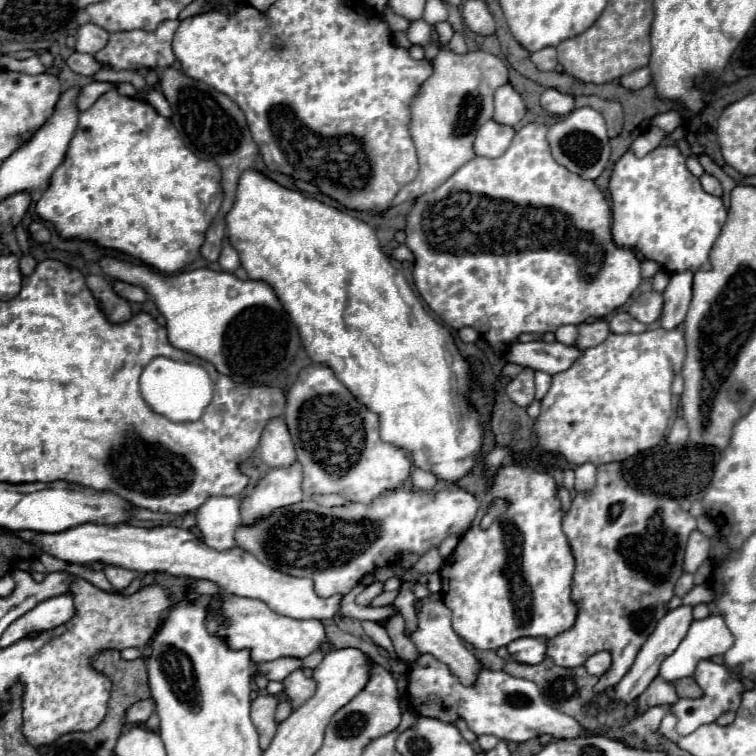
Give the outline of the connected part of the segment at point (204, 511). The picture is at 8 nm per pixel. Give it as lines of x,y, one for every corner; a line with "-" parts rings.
211,497
197,509
197,527
203,541
219,551
235,547
235,527
239,527
239,521
237,497

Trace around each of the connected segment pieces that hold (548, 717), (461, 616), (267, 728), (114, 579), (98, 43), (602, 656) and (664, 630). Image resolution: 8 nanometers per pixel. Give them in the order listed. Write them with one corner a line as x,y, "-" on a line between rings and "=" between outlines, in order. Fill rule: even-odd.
421,655
415,663
409,665
407,695
413,709
421,717
435,717
445,723
453,723
457,717
463,717
475,735
499,735
503,741
527,741
543,733
549,733
557,739
577,739
609,733
609,727
597,731
585,729
577,719
549,707
533,681
517,679
503,671
485,669
473,687
463,687
459,679
451,675
449,667
437,661
433,655
=
517,463
501,467
493,479
493,487
483,495
479,519
459,539
453,555
445,559
445,565
439,569
443,579
441,595
443,603
453,613
455,633
477,649
495,651
519,637
555,637
567,631
577,617
577,607
571,599
571,575
575,569
575,559
561,529
563,511
555,493
553,477
545,471
535,471
533,467
-
495,497
507,499
509,509
495,519
489,529
481,529
479,519
483,517
483,511
487,511
487,503
491,503
=
259,695
257,699
251,701
251,719
257,727
259,733
259,745
265,751
275,735
275,711
277,711
279,699
275,695
=
107,565
105,573
107,573
107,579
111,581
111,585
115,589
125,589
137,575
135,571
129,571
129,569
123,569
123,567
113,567
113,565
=
85,23
77,29
77,43
75,43
75,51
81,53
95,53
99,49
103,49
107,45
109,33
105,29
101,29
95,23
=
607,651
595,653
585,661
585,669
595,677
601,677
609,667
611,667
611,655
=
681,605
673,611
667,611
667,615
657,623
655,631
649,635
649,639
645,641
645,645
641,647
633,667
629,669
629,673
621,679
621,683
615,687
615,693
617,693
617,701
623,701
623,703
629,703
629,701
635,701
651,683
651,679
655,679
655,675
659,673
659,665
663,663
663,659
667,655
671,655
671,651
675,651
675,647
683,641
683,637
687,635
687,629
693,621
693,607
691,605

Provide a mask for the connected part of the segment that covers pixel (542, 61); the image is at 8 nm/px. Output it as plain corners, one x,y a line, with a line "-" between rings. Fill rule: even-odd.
545,47
541,51
531,53
531,61
541,71
555,71
555,67
557,67
557,51
553,47

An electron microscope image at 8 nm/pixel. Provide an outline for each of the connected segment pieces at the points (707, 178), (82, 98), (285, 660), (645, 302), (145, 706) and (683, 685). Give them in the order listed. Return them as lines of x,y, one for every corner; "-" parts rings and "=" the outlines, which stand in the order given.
703,173
703,175
701,175
701,187
703,187
707,193
717,195
717,197
721,197
721,193
723,193
721,183
719,183
713,175
709,175
709,173
=
97,81
85,85
79,91
79,95
77,95
77,101
75,101
77,103
77,109
79,111
87,111
99,99
99,95
103,95
105,91
109,91
111,87
113,87
113,83
97,83
=
281,657
281,659
269,661
269,663
261,663
261,665
257,665
257,669
261,669
267,675
267,679
271,679
271,681
283,681
289,673
299,669
301,663
303,661
297,657
=
649,291
649,293
641,293
637,299
633,299
633,303
629,307
629,315
639,319
641,323
649,325
659,319
661,309
663,309
663,295
657,291
=
143,699
133,703
125,715
125,729
131,729
137,723
145,723
153,711
155,711
153,699
=
681,679
677,683
677,693
679,693
679,697
687,697
687,699
699,699
699,697
703,697
701,687
693,679

